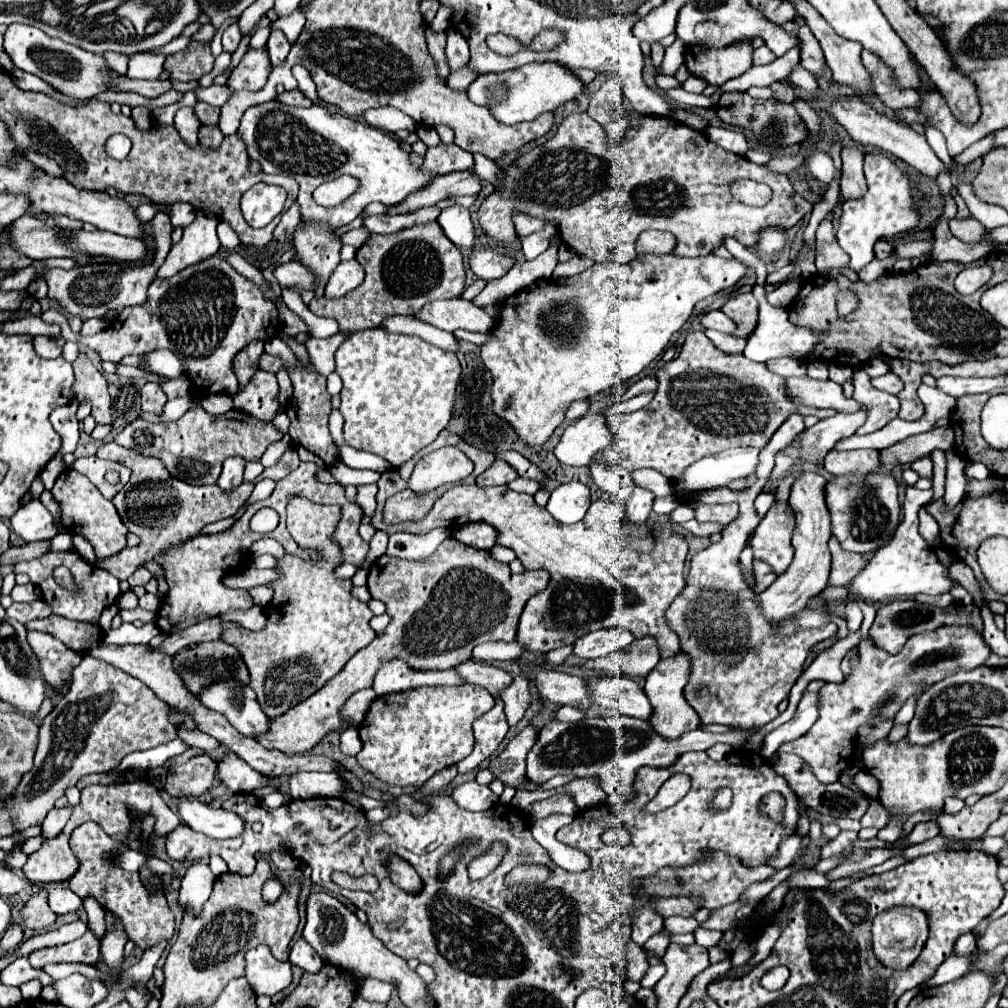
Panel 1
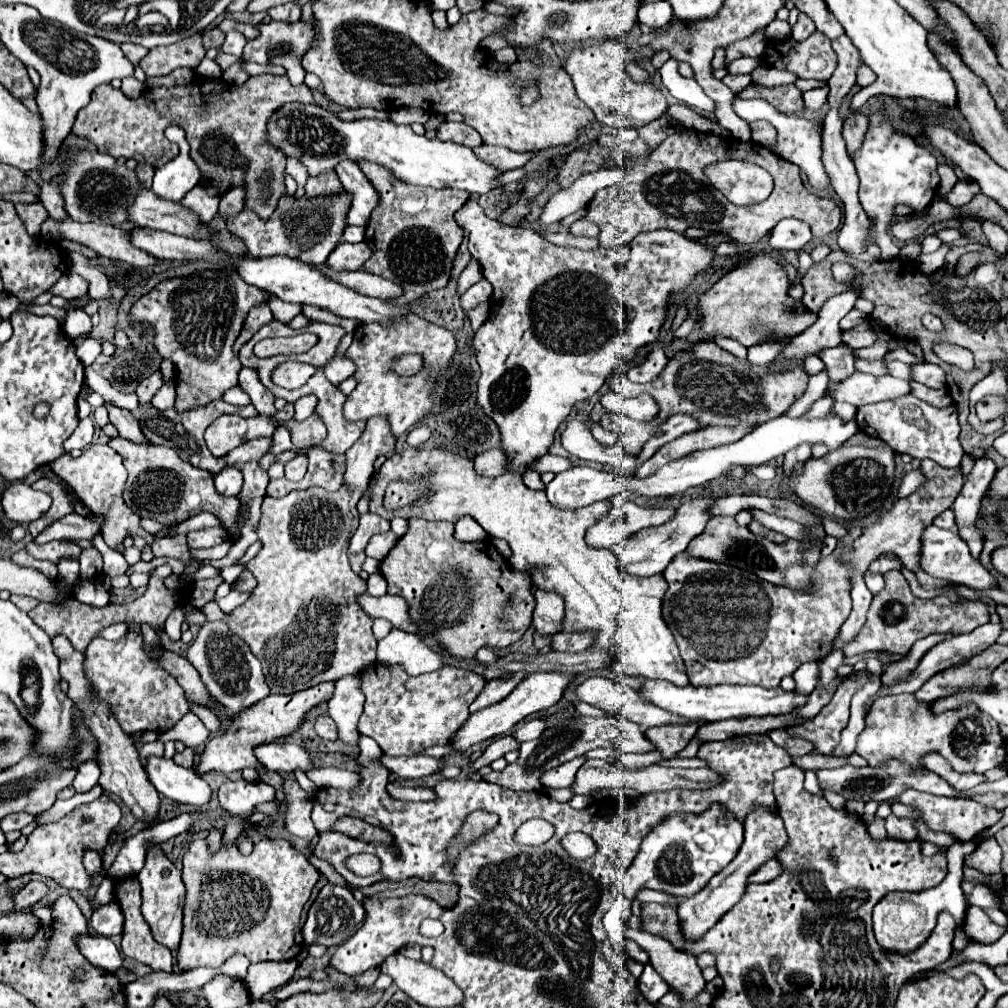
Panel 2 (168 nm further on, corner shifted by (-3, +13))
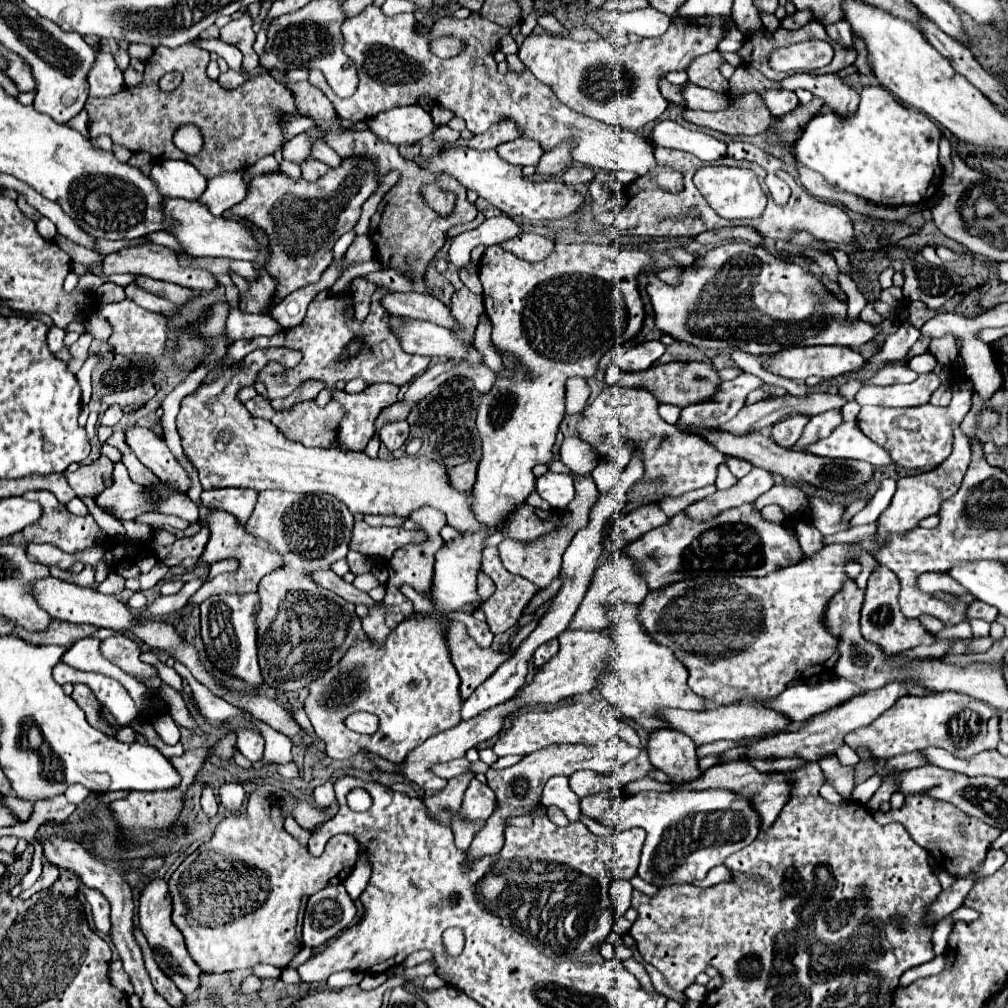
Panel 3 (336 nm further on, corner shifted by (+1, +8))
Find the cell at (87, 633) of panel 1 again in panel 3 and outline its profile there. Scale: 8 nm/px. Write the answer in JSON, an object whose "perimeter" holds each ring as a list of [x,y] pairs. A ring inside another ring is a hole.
{"perimeter":[[[54,619],[50,623],[50,629],[46,629],[46,633],[26,633],[24,629],[16,627],[12,631],[12,635],[20,637],[24,641],[30,641],[30,645],[66,645],[66,643],[70,643],[74,639],[88,637],[96,629],[98,627],[94,627],[94,625],[74,625],[74,623]]]}

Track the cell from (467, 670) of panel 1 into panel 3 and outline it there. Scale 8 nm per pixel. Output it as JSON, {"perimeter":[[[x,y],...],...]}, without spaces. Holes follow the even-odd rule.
{"perimeter":[[[458,613],[458,617],[456,617],[458,621],[462,621],[462,623],[466,623],[466,627],[468,627],[468,633],[474,637],[474,641],[480,645],[480,647],[490,647],[490,643],[492,643],[492,639],[494,639],[494,635],[490,633],[490,629],[488,629],[488,625],[486,623],[480,623],[480,621],[476,621],[472,615],[468,615],[468,613]]]}

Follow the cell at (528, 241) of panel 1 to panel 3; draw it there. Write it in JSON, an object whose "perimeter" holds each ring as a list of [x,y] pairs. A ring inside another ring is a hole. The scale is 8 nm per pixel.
{"perimeter":[[[660,121],[654,127],[650,139],[658,147],[674,147],[680,151],[688,151],[706,163],[714,163],[714,161],[726,157],[724,143],[720,143],[718,139],[714,139],[702,131],[690,131],[676,121]]]}

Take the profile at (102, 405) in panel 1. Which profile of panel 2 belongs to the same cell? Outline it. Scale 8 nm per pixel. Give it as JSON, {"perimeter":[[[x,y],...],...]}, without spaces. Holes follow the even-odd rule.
{"perimeter":[[[104,404],[106,410],[108,410],[108,416],[110,416],[110,422],[118,428],[120,436],[122,438],[128,438],[128,440],[134,440],[134,442],[144,442],[144,434],[140,432],[140,426],[138,426],[138,418],[132,416],[128,410],[122,410],[114,404]]]}

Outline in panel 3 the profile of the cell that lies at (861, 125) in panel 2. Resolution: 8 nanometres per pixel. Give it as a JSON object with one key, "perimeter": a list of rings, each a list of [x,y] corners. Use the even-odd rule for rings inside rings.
{"perimeter":[[[796,73],[780,81],[782,87],[796,91],[796,89],[808,89],[814,97],[820,97],[826,101],[828,107],[832,107],[834,113],[842,117],[854,115],[858,107],[858,93],[846,85],[836,73],[828,75],[806,75],[806,73]]]}

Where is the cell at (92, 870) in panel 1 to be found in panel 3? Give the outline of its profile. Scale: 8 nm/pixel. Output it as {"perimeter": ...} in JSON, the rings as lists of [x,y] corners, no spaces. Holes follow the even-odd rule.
{"perimeter":[[[134,929],[134,935],[136,935],[136,939],[138,939],[138,943],[142,945],[142,953],[144,953],[144,961],[146,961],[146,969],[148,969],[148,973],[150,973],[150,977],[152,977],[152,985],[154,985],[154,989],[172,1005],[172,1007],[182,1007],[182,1003],[184,1003],[184,995],[182,995],[182,991],[178,991],[178,987],[158,969],[158,965],[156,965],[156,961],[154,961],[154,957],[152,957],[152,953],[150,953],[150,947],[146,945],[146,937],[142,937],[142,931],[140,929]]]}

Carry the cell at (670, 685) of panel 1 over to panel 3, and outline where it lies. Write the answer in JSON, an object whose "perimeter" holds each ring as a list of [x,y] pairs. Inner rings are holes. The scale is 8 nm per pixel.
{"perimeter":[[[660,729],[650,735],[648,741],[650,763],[670,777],[672,785],[682,785],[702,775],[698,767],[698,755],[694,741],[674,729]]]}

